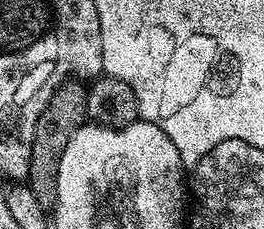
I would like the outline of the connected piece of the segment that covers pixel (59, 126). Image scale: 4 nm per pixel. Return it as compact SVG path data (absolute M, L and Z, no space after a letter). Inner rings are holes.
M67 81L62 83L52 93L50 103L40 113L34 130L32 141L32 157L30 158L30 176L28 186L36 193L36 201L47 209L53 208L58 202L58 174L60 161L64 151L68 149L68 141L72 141L72 133L87 122L87 88L81 82Z

